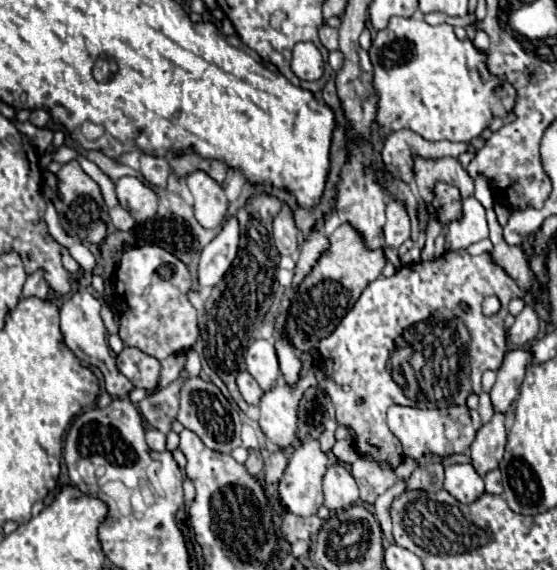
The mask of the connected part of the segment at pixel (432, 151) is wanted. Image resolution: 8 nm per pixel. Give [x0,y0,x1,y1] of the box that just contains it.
[381,129,467,183]

